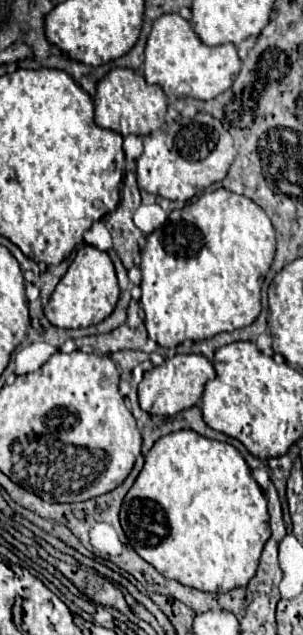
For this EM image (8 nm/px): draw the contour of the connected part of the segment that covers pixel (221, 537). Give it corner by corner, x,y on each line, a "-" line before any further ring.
182,429
182,431
176,431
176,433
170,433
166,437
160,437
154,443
154,447
150,449
150,453
146,455
146,463
144,463
144,467
142,467
136,483
132,485
132,489
124,497
124,503
122,503
122,509
120,509
120,523
122,523
122,529
124,529
126,537
128,537
128,543
134,547
134,551
142,559
146,559
150,565
154,565
164,577
174,579
174,581
178,581
182,585
200,589
200,591
208,591
208,593
226,593
226,591
232,591
236,587
248,585
248,581
256,573
262,547
264,547
264,543
270,537
266,497
264,497
262,489
258,487
258,483
252,479
252,471
246,465
246,461
242,459
242,455
238,453
238,449
232,447
232,445
228,445
228,443
222,443
222,441
206,439
206,437
202,437
202,435
198,435
198,433
190,431
190,429

